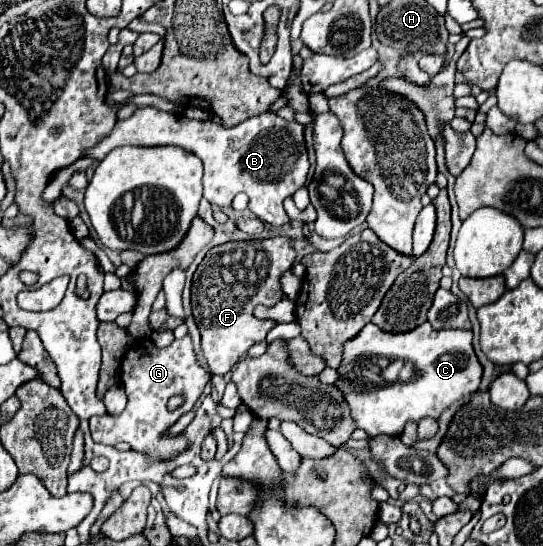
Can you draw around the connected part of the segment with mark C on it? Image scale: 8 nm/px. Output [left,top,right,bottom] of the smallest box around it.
[333,322,483,436]

